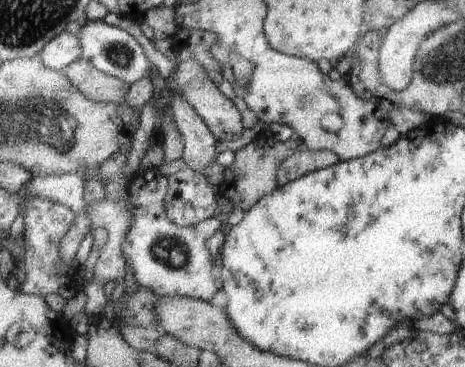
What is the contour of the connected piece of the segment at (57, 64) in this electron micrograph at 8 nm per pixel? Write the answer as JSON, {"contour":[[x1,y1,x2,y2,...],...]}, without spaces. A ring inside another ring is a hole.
{"contour":[[63,31,43,47,40,55,45,66,53,70,63,71,71,63,82,58,81,40,77,38,76,34]]}

